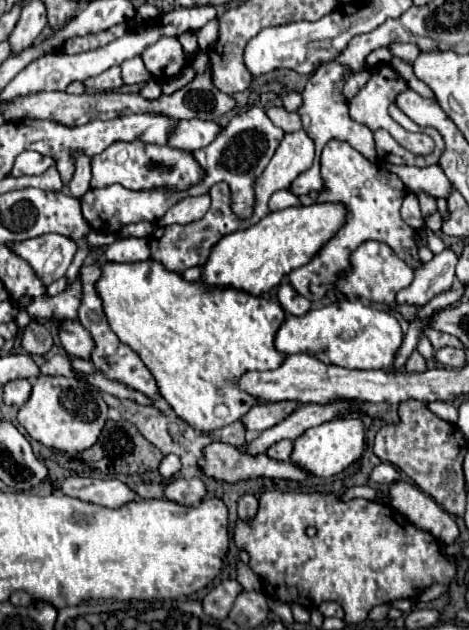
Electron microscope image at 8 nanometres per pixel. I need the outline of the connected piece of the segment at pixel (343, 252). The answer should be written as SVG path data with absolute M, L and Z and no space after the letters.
M329 141L321 155L321 175L327 185L327 191L317 195L319 203L343 203L347 209L345 225L317 251L317 255L303 267L289 273L291 287L309 301L319 301L325 297L327 289L333 287L339 273L345 271L347 259L351 251L355 251L361 243L375 239L387 243L407 265L419 267L421 261L417 257L415 231L401 219L401 203L407 195L407 187L403 181L375 163L369 163L361 153L357 153L349 143Z

